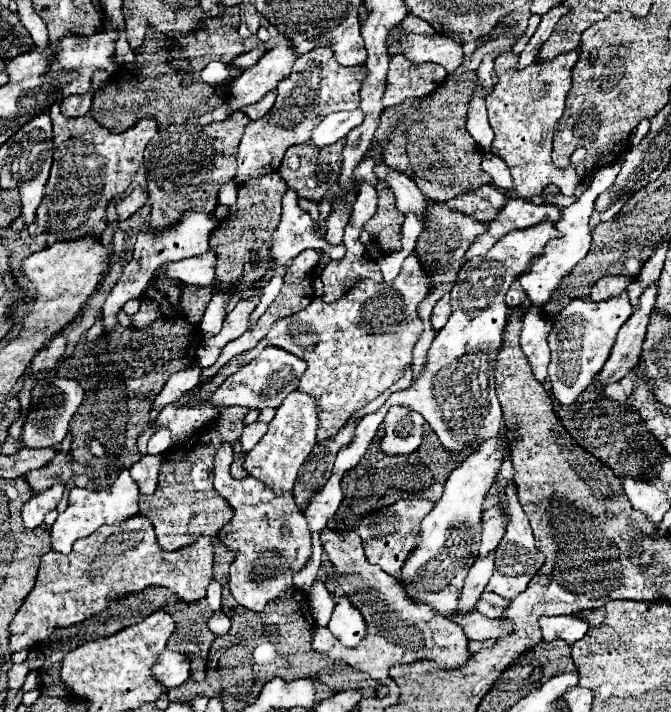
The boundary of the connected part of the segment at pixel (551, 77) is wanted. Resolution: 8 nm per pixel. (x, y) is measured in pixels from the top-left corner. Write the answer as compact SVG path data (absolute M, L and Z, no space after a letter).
M576 49L568 55L558 55L556 59L546 63L532 63L524 71L516 71L516 55L504 55L496 59L494 71L500 81L486 97L488 121L494 129L492 153L508 165L514 181L516 199L530 201L534 195L540 195L548 183L554 183L563 195L572 196L574 187L580 183L574 167L558 169L550 159L554 127L564 111L572 67L578 59L578 53L580 51Z

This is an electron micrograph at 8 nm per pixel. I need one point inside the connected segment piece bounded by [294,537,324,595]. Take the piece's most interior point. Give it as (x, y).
(303, 581)

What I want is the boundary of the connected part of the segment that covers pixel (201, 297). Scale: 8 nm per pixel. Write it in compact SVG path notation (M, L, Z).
M196 285L182 287L182 311L184 311L188 323L192 323L192 325L200 323L204 309L210 301L210 295L212 295L210 287L196 287Z

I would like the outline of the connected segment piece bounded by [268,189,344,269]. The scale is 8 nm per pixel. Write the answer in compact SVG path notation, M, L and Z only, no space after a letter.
M288 189L286 191L286 195L284 195L284 199L282 199L282 215L280 215L280 223L274 227L274 231L272 231L272 245L270 245L270 269L278 269L278 267L282 267L282 265L288 265L290 263L290 259L296 255L296 253L300 253L300 251L304 251L304 249L318 249L318 251L326 251L326 253L330 253L330 257L332 259L340 259L342 255L344 255L344 245L340 243L340 245L330 245L328 241L324 241L322 237L316 237L316 233L314 233L314 221L318 223L320 221L320 213L318 213L318 207L316 207L316 203L314 201L306 201L306 199L298 199L298 195L292 191L292 189Z

